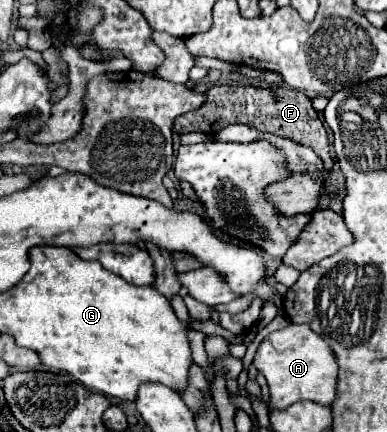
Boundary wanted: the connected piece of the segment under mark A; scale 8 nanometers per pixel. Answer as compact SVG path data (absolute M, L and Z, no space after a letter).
M290 324L266 336L254 356L254 366L264 374L270 388L270 406L284 410L302 400L330 406L336 400L338 362L332 348L310 330L308 324Z

